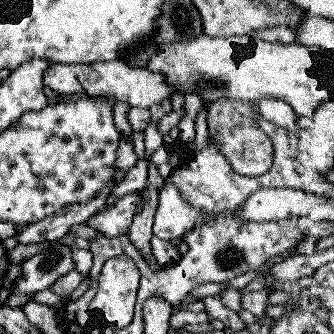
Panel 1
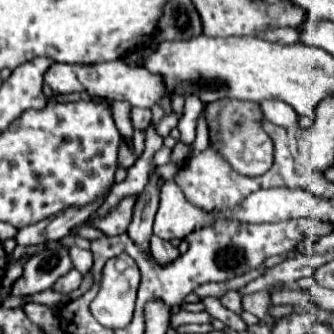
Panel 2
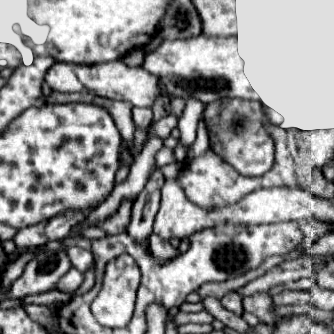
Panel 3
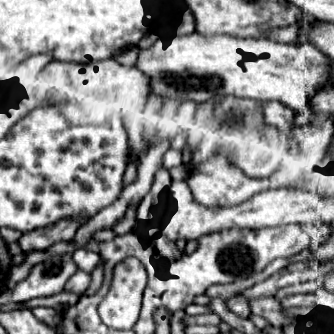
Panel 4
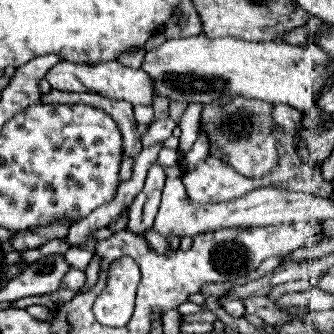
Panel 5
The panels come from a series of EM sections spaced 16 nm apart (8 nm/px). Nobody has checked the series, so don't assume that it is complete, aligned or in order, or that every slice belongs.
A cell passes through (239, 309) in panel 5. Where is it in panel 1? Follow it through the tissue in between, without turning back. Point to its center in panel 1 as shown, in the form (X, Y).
(231, 296)

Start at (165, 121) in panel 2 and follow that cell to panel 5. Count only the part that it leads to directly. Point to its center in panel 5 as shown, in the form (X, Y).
(159, 131)

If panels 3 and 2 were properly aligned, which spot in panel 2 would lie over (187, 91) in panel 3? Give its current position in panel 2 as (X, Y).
(187, 91)

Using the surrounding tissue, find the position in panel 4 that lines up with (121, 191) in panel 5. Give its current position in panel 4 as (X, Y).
(127, 193)

